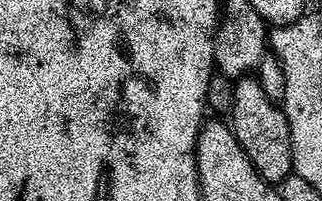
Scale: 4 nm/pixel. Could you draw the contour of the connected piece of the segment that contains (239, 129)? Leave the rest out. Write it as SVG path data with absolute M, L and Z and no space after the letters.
M247 75L234 81L234 108L232 110L232 128L240 147L248 155L252 167L265 181L280 183L289 177L293 167L292 139L290 138L290 124L285 112L274 106L272 98L266 94L266 89L254 78Z

